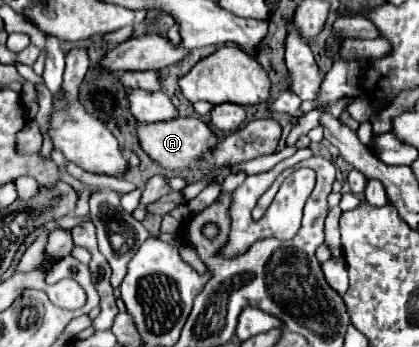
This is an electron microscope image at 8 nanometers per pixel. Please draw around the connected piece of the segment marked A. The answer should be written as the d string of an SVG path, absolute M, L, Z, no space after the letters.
M176 117L168 119L168 123L138 123L136 135L148 157L158 161L168 171L182 171L184 167L196 163L200 157L208 157L212 147L218 143L210 127L198 117Z

